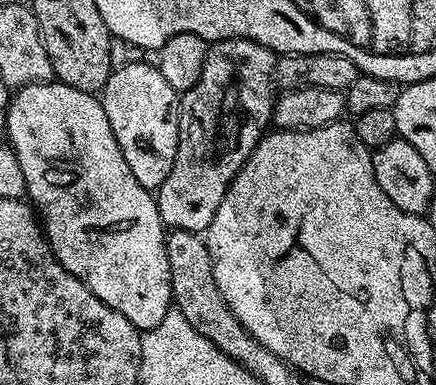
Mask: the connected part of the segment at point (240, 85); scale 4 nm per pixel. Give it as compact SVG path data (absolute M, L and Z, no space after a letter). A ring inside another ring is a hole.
M219 39L207 46L199 80L180 99L180 137L172 173L156 192L163 227L202 233L216 217L231 181L271 126L275 66L275 52L251 39Z

